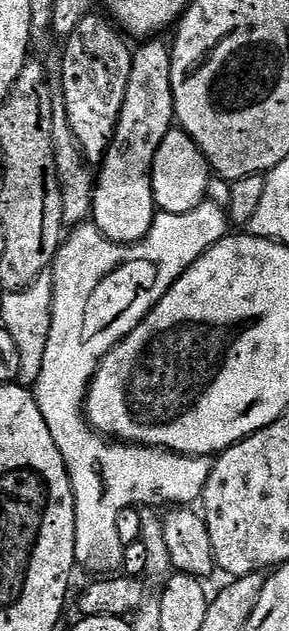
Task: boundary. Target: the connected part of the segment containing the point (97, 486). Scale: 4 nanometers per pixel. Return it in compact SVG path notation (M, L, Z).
M213 198L203 200L200 206L196 206L196 210L188 210L187 212L159 211L154 217L148 235L134 244L117 244L116 241L109 240L109 238L98 231L98 227L93 222L83 222L77 225L71 232L74 233L72 233L71 236L69 233L69 235L63 239L62 243L58 246L58 253L54 256L52 265L54 274L54 298L51 302L51 332L48 334L47 349L44 352L43 366L40 370L38 382L33 386L32 391L34 401L40 406L40 414L44 414L44 422L48 422L48 431L52 434L52 438L56 442L56 447L59 448L60 454L64 458L66 469L72 482L72 494L74 495L74 505L76 506L76 550L74 551L74 559L79 565L88 564L94 566L98 574L110 574L115 571L113 570L114 551L122 544L121 538L118 537L118 515L120 515L125 508L132 507L133 504L136 504L135 506L156 508L159 507L158 504L166 504L165 506L190 506L197 503L202 497L204 486L207 485L213 463L207 457L188 456L185 453L171 452L169 449L155 448L153 445L111 442L107 437L95 432L94 429L90 427L90 422L86 419L86 413L84 411L90 381L95 370L98 368L98 363L126 337L126 333L136 330L136 326L140 321L162 301L168 289L170 289L213 244L220 242L228 235L228 212L223 205L221 208Z

